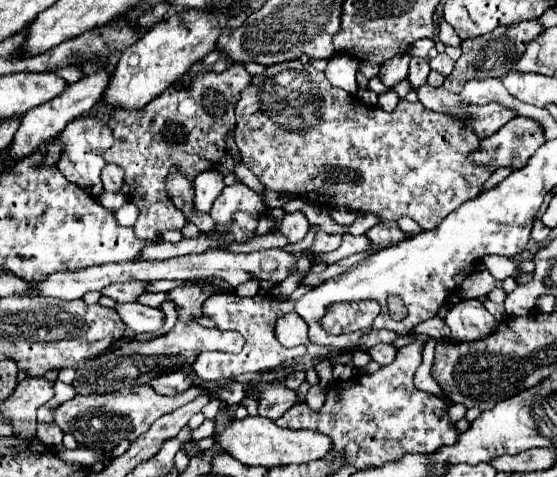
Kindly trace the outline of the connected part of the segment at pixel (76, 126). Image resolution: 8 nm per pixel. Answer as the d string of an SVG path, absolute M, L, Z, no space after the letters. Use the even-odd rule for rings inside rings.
M81 116L77 120L71 120L67 124L67 128L59 134L59 138L65 144L65 152L63 152L63 156L61 156L59 164L57 164L61 174L69 182L75 182L83 190L87 190L91 196L99 196L103 192L103 184L99 180L101 170L105 166L103 152L107 148L111 148L111 144L113 144L113 134L111 134L109 126L97 116Z

